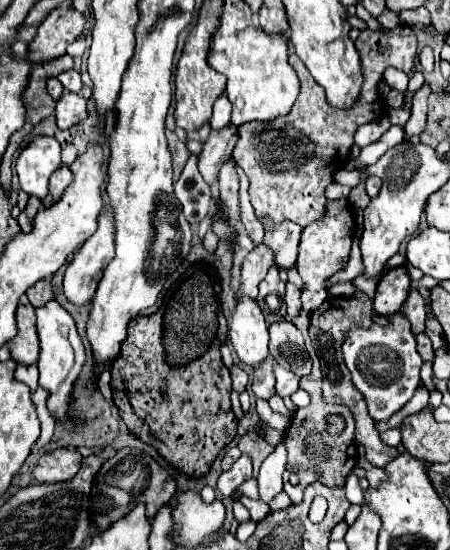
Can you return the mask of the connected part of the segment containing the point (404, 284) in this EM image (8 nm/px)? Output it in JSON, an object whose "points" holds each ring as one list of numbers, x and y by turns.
{"points":[[403,266,389,270,377,284,377,292,373,298,373,312,377,316,393,316,395,312,399,312,409,294,409,284,411,280]]}

